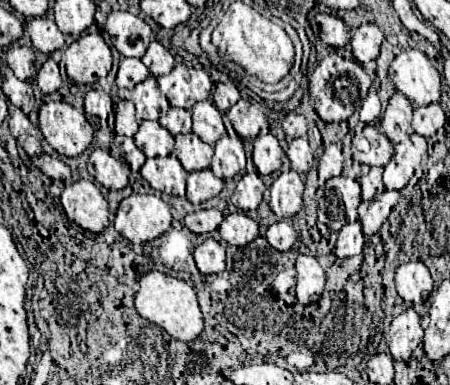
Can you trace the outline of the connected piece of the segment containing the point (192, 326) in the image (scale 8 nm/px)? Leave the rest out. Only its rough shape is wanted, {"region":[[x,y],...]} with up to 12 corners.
{"region":[[150,271],[136,311],[184,343],[204,315],[186,281]]}

